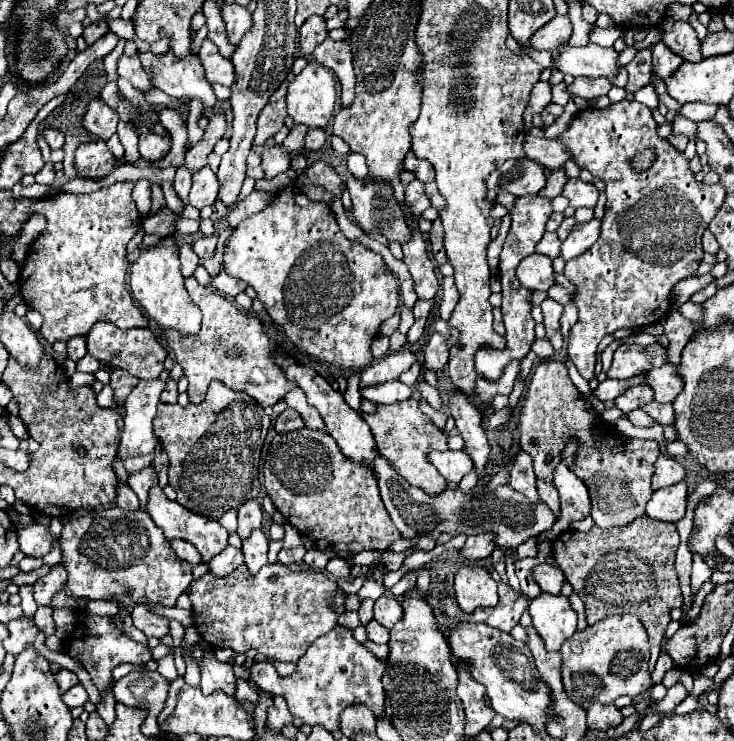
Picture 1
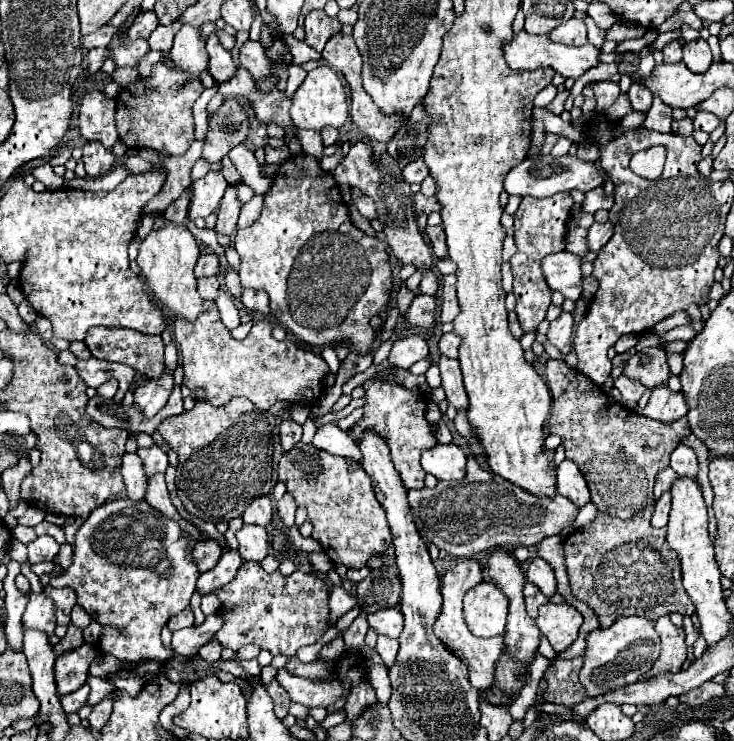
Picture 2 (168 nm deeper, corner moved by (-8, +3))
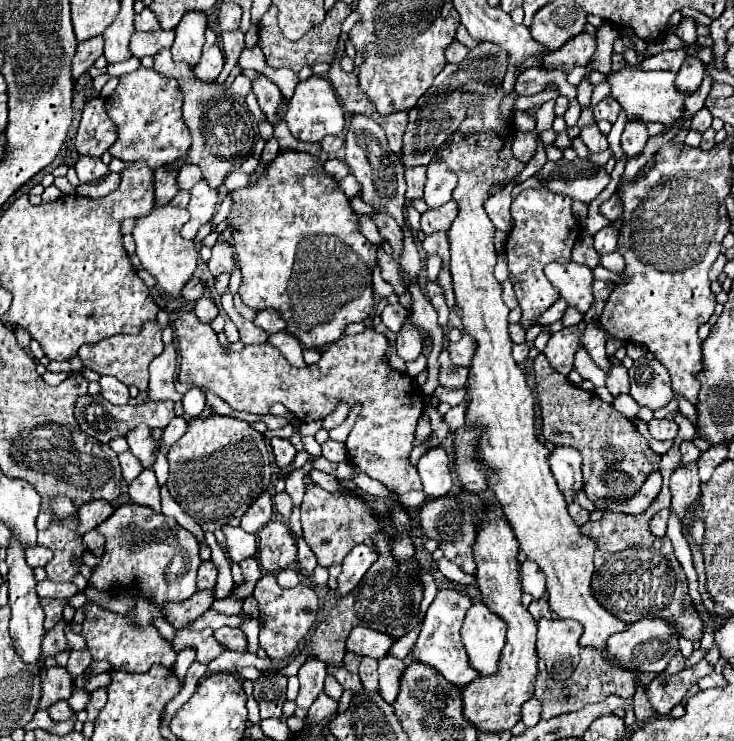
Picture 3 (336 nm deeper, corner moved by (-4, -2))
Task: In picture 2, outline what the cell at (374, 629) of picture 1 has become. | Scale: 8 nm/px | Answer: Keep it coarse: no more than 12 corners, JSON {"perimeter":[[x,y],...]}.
{"perimeter":[[378,637],[376,653],[384,667],[396,663],[398,641]]}

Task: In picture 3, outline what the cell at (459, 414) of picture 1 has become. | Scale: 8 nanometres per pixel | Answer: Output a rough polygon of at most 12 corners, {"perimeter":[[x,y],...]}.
{"perimeter":[[448,352],[440,358],[440,386],[464,388],[468,370],[454,366]]}

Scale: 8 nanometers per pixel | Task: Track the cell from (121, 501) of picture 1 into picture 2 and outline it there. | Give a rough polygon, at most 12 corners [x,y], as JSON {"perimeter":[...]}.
{"perimeter":[[124,453],[122,477],[128,497],[142,501],[146,475],[136,453]]}

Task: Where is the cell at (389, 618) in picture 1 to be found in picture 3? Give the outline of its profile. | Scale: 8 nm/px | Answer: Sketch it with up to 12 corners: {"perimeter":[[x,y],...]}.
{"perimeter":[[358,626],[346,640],[346,650],[382,658],[394,638]]}

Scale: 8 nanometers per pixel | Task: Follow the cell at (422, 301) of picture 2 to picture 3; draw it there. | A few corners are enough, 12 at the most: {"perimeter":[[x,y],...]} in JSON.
{"perimeter":[[390,304],[382,312],[382,322],[398,332],[410,310]]}

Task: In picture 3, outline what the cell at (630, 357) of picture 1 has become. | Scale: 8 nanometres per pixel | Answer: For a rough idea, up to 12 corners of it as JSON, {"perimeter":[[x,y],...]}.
{"perimeter":[[634,360],[630,396],[652,410],[674,398],[668,370]]}

